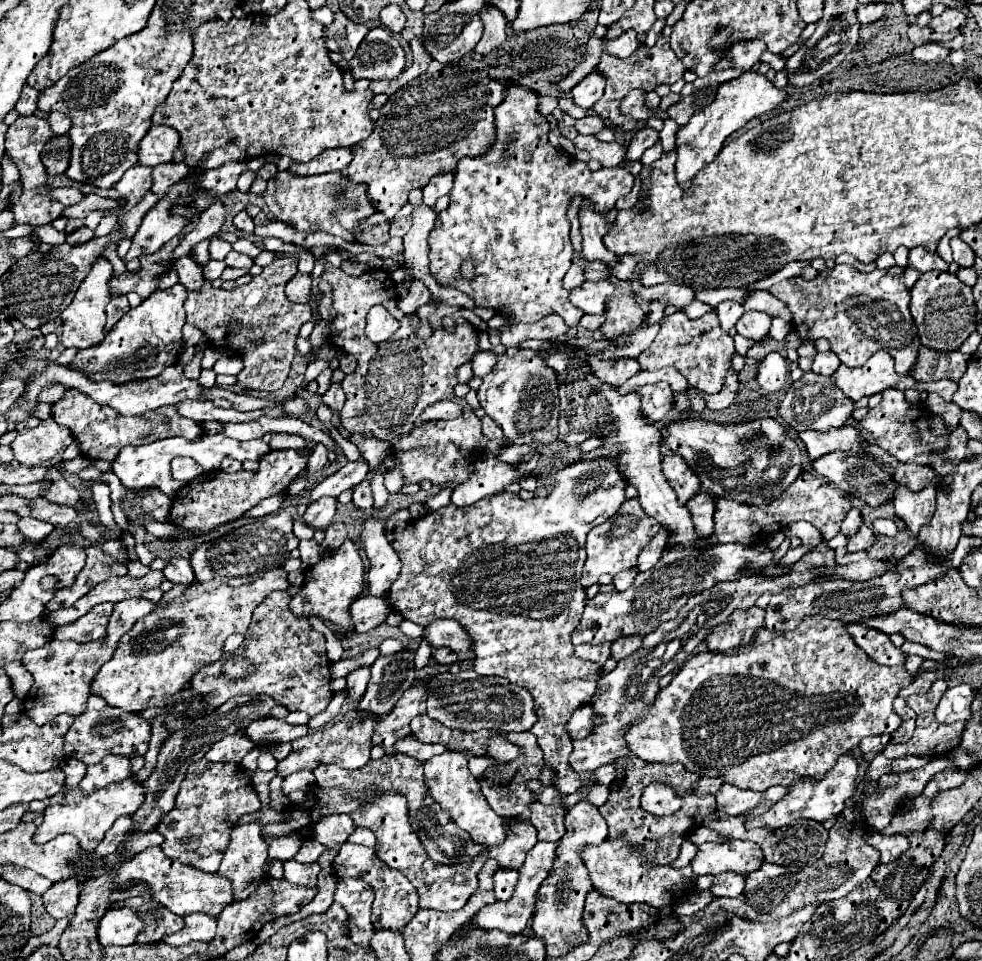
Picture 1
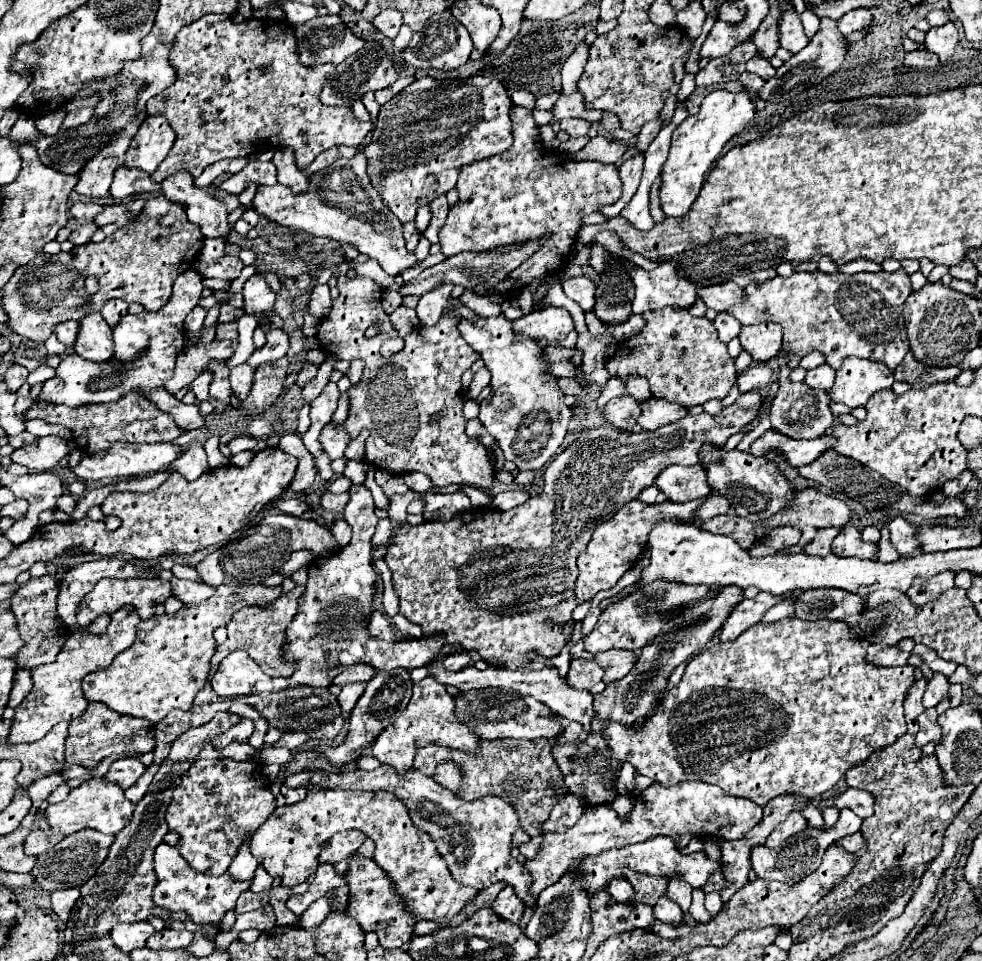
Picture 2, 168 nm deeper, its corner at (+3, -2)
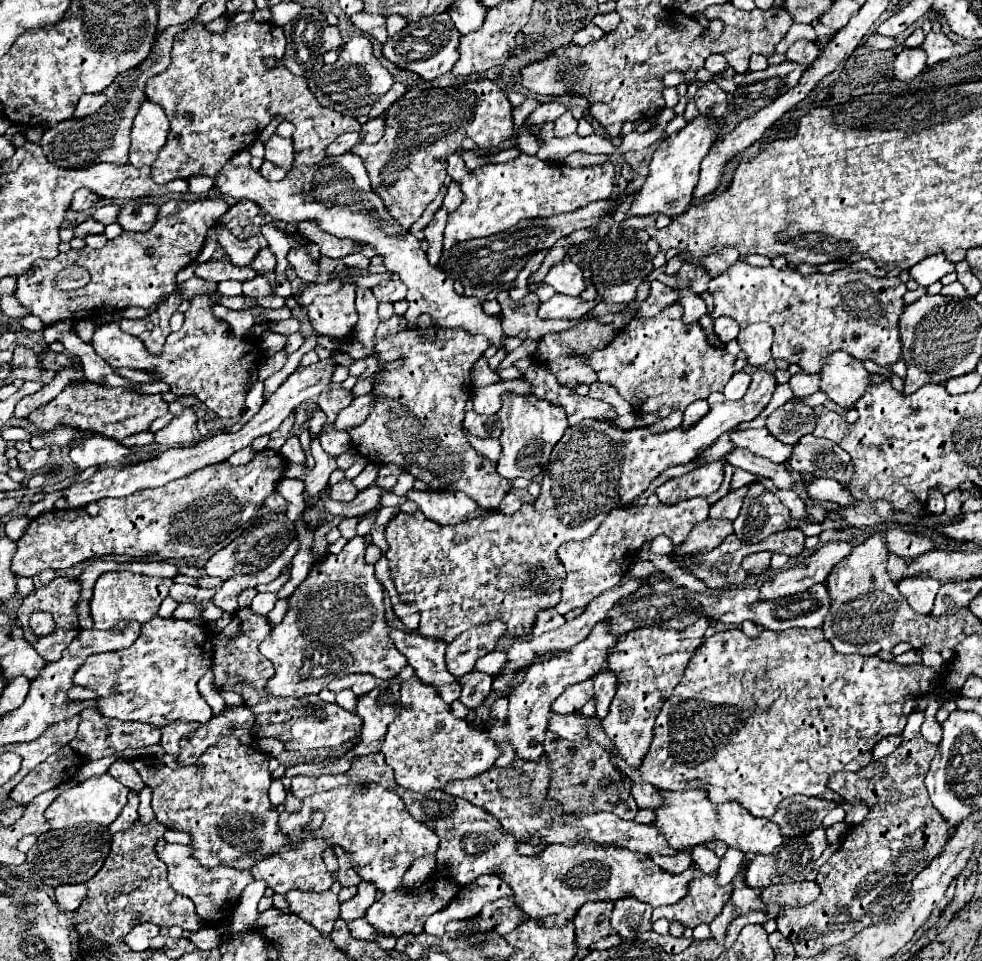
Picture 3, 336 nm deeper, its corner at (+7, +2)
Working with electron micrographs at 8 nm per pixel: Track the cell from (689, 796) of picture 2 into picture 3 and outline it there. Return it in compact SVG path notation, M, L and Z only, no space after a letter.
M691 788L691 790L683 790L683 792L657 790L657 794L661 796L663 804L653 810L655 822L651 822L651 824L663 832L667 844L675 850L681 850L687 846L697 846L707 840L723 840L729 848L737 848L737 850L753 852L753 854L757 854L757 852L771 854L783 842L783 834L779 832L779 826L773 824L769 818L755 818L743 806L737 806L731 812L729 812L729 804L727 806L713 804L711 808L707 808L707 792L703 792L699 788L695 788L695 790Z

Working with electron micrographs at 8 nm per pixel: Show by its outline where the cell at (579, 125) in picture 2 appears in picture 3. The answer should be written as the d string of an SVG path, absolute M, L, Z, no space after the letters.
M565 112L555 120L555 136L569 136L575 134L577 130L577 120L571 116L571 112Z

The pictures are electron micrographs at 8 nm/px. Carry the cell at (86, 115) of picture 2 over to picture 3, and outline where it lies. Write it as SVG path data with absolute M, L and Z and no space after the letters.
M87 94L87 96L81 96L79 104L75 106L75 118L85 118L85 116L97 112L105 102L107 102L105 94Z

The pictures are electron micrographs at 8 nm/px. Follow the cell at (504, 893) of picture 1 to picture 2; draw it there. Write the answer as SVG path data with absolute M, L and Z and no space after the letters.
M511 886L503 888L493 902L495 914L501 918L507 918L507 920L511 918L511 922L517 922L523 916L523 908L525 906L521 904L521 900L515 900L515 892L511 892Z

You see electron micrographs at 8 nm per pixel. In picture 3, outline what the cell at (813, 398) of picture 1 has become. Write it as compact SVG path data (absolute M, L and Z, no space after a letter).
M791 398L767 418L765 426L777 440L785 444L797 444L801 436L813 432L815 420L817 412L813 406L807 406L799 398Z

